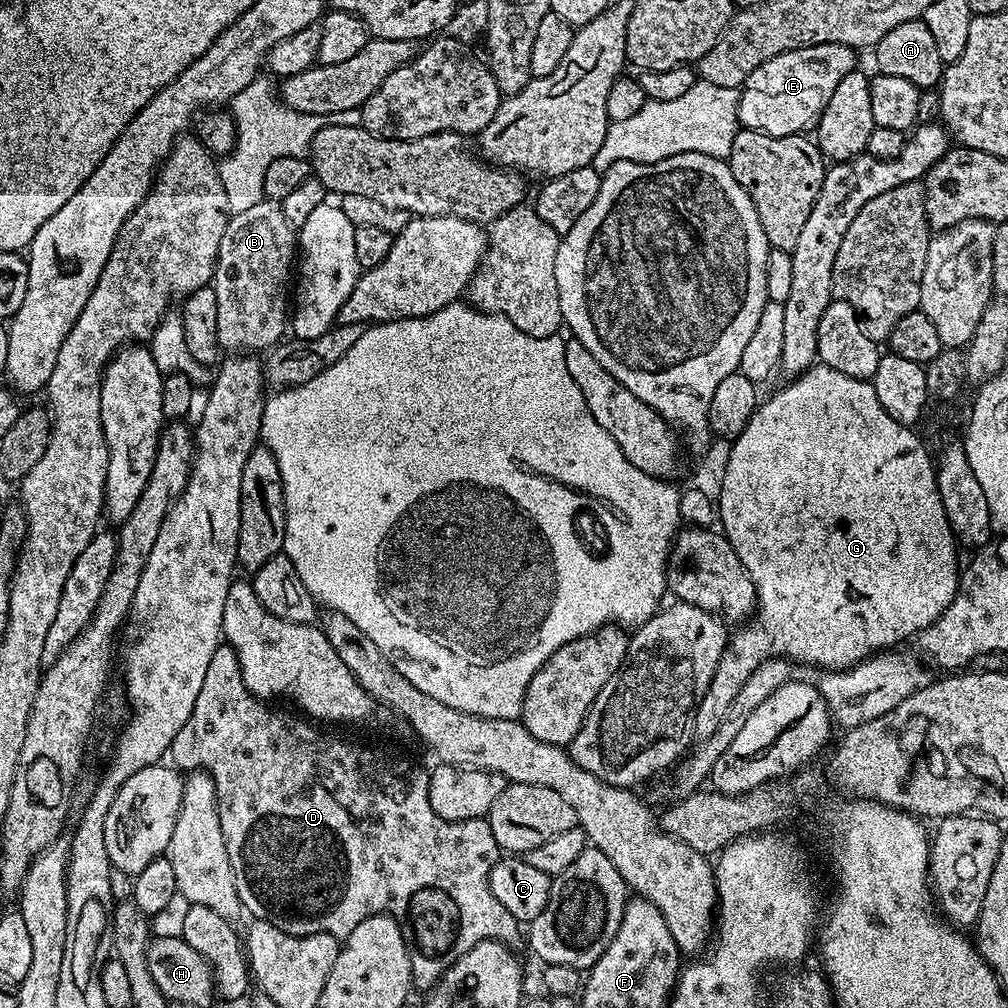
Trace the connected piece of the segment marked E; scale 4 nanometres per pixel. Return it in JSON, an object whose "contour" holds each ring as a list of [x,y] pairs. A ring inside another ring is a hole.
{"contour":[[[815,44],[778,54],[745,78],[739,89],[738,118],[744,128],[771,136],[799,136],[807,133],[820,118],[821,110],[830,102],[830,94],[846,78],[857,71],[857,49],[845,44]]]}

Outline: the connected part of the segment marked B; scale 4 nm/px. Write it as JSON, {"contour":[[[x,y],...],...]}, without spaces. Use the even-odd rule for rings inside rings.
{"contour":[[[265,198],[258,206],[229,215],[226,234],[222,234],[222,246],[218,248],[216,274],[210,285],[214,298],[218,298],[218,342],[225,353],[260,354],[260,351],[275,348],[285,339],[290,324],[290,281],[297,260],[298,232],[279,203]]]}

